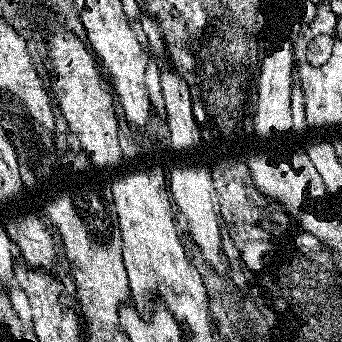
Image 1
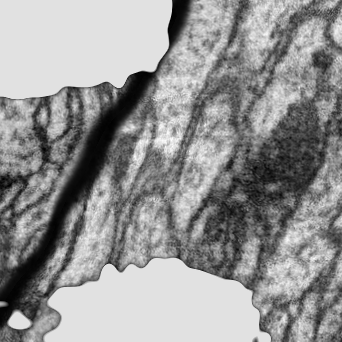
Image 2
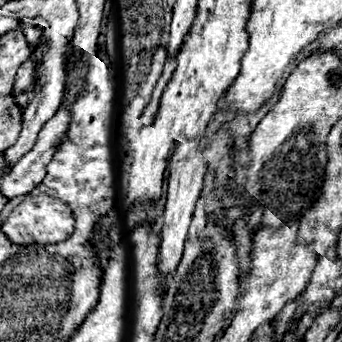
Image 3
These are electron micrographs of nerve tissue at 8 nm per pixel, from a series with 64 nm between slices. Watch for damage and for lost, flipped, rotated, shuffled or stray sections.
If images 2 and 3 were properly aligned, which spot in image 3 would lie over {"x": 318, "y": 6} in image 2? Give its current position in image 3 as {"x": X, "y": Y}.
{"x": 337, "y": 29}

